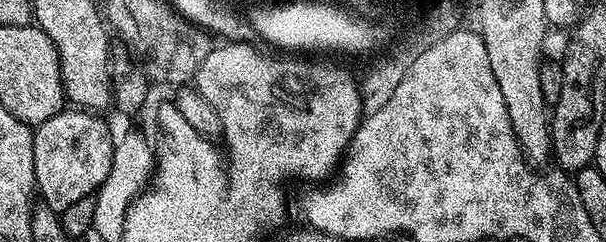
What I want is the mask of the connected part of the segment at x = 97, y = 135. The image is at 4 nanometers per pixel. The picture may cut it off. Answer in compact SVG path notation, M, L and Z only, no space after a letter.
M65 109L59 111L50 121L40 124L35 128L32 140L34 141L34 177L36 190L42 200L43 206L51 211L61 213L70 209L70 205L88 196L93 196L97 189L106 181L106 173L110 173L112 160L113 132L108 132L108 127L103 123L99 114L83 109Z

